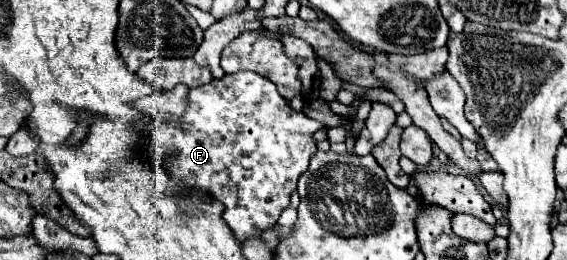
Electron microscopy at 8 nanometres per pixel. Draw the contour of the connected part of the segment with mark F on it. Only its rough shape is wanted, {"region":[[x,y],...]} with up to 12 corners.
{"region":[[238,71],[154,119],[140,155],[238,241],[290,205],[324,125]]}

